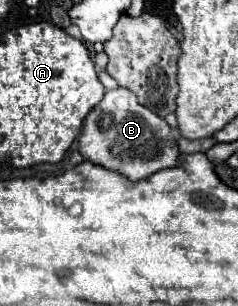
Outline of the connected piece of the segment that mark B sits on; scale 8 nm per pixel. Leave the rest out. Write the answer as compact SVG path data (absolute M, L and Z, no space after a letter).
M127 88L105 92L105 98L97 104L97 118L93 118L93 114L85 118L79 134L79 154L97 166L123 174L131 182L143 180L163 168L177 166L181 156L175 134L165 118L141 106L137 96Z

